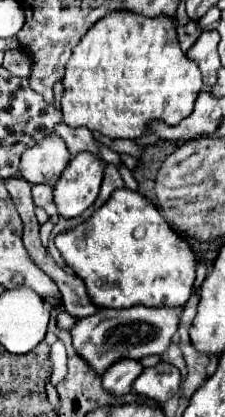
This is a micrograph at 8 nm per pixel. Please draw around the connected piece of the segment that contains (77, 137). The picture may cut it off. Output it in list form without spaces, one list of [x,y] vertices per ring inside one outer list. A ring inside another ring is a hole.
[[[59,123],[59,127],[55,127],[55,133],[65,141],[69,153],[75,157],[81,151],[87,151],[91,155],[99,157],[99,147],[95,143],[95,139],[91,137],[91,131],[87,131],[85,127],[79,129],[71,129],[65,123]]]

